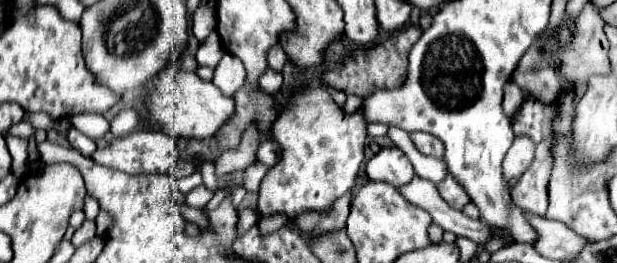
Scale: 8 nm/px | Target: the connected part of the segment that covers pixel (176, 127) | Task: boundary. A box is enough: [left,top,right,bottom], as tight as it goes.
[146,66,232,138]

